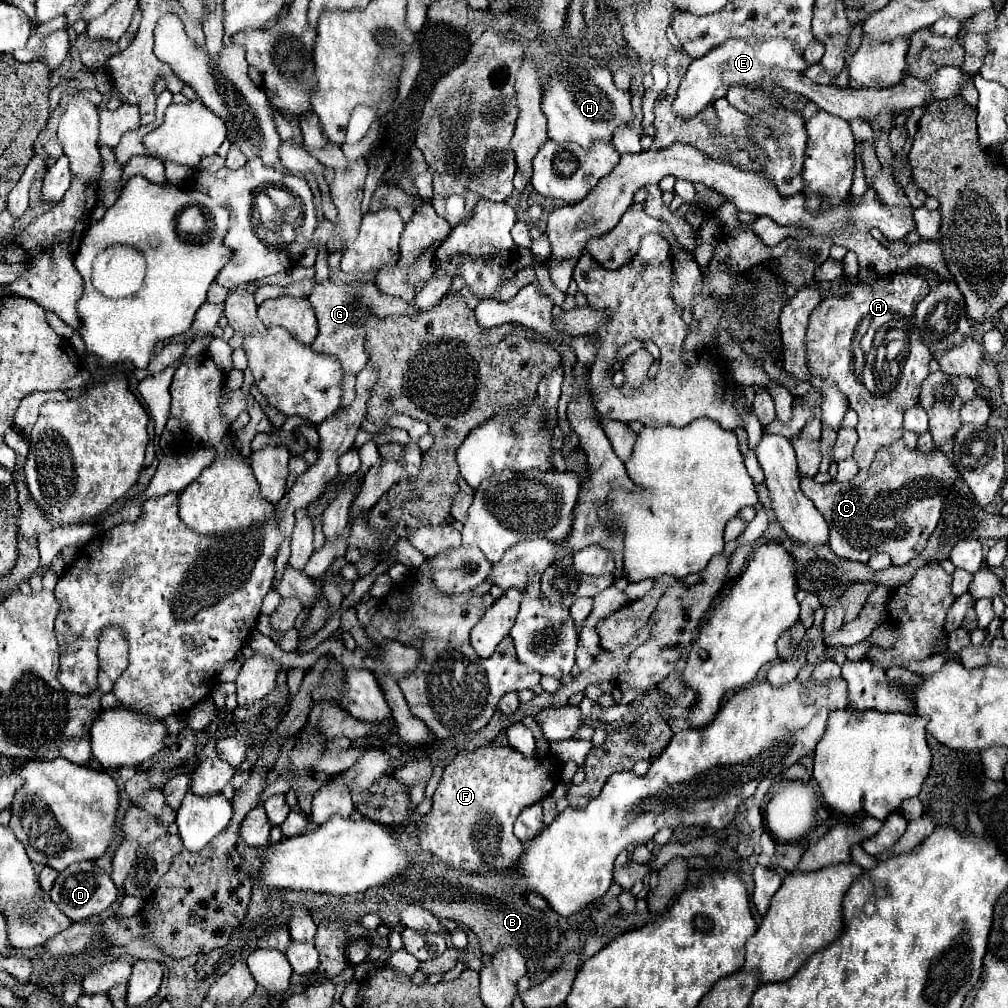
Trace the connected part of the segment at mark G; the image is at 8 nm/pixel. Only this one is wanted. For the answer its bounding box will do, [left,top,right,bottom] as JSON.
[308,282,370,374]

